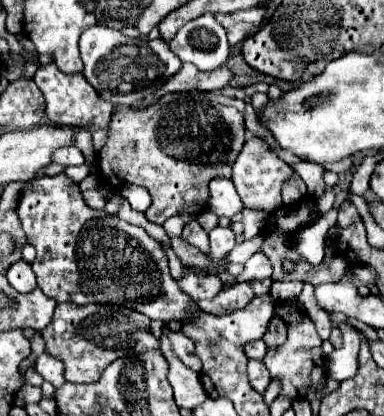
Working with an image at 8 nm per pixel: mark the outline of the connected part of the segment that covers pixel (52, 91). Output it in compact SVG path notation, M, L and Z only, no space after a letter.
M49 63L49 65L39 65L33 81L37 83L37 87L45 97L45 113L51 123L65 127L83 127L83 129L103 129L109 125L113 105L99 97L99 93L91 87L91 83L87 83L83 73L67 75L61 73L55 67L55 63Z

